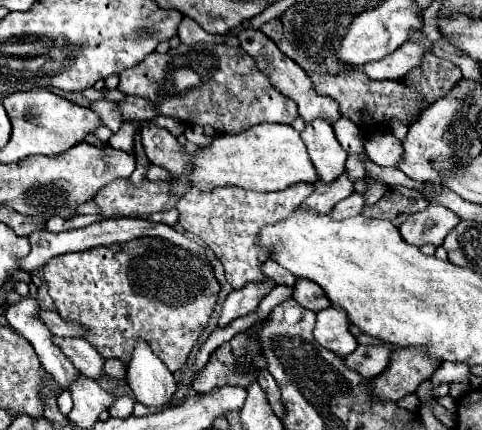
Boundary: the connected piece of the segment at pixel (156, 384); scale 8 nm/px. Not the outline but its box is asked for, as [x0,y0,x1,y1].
[126,339,176,407]

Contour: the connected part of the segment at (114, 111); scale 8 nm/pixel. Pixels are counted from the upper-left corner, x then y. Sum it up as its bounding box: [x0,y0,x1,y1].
[92,99,124,131]

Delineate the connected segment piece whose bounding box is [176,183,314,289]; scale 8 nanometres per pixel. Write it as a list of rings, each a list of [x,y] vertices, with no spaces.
[[[296,183],[276,193],[252,193],[238,187],[220,187],[214,191],[200,191],[198,187],[190,187],[178,199],[176,209],[180,213],[180,225],[186,231],[198,235],[214,251],[226,269],[226,279],[232,289],[240,289],[250,281],[268,279],[262,271],[262,265],[270,259],[270,255],[258,243],[260,229],[264,225],[286,219],[312,191],[312,183]]]

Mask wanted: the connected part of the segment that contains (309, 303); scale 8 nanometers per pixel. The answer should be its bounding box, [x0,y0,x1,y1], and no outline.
[292,279,330,313]

